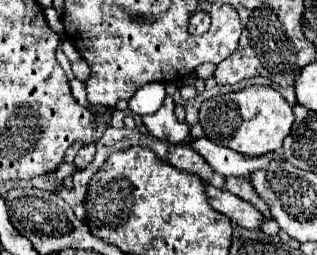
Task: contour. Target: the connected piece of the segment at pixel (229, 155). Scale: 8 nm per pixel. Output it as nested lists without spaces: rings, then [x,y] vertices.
[[[208,137],[198,139],[192,147],[210,163],[210,167],[224,177],[250,177],[256,169],[268,169],[272,161],[284,161],[282,153],[266,153],[262,157],[246,157],[242,153],[234,153],[224,145],[210,141]]]

